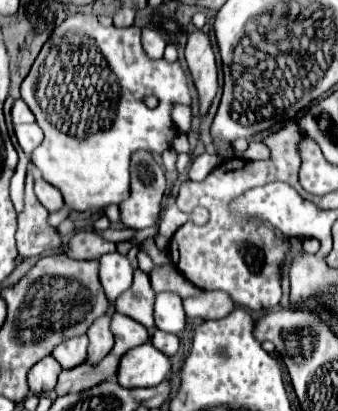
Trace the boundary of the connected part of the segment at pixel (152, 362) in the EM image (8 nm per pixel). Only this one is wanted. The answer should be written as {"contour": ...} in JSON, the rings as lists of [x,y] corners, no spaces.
{"contour":[[[151,343],[129,349],[121,357],[121,365],[117,369],[117,381],[123,387],[153,387],[167,379],[171,371],[169,357],[157,351]]]}

